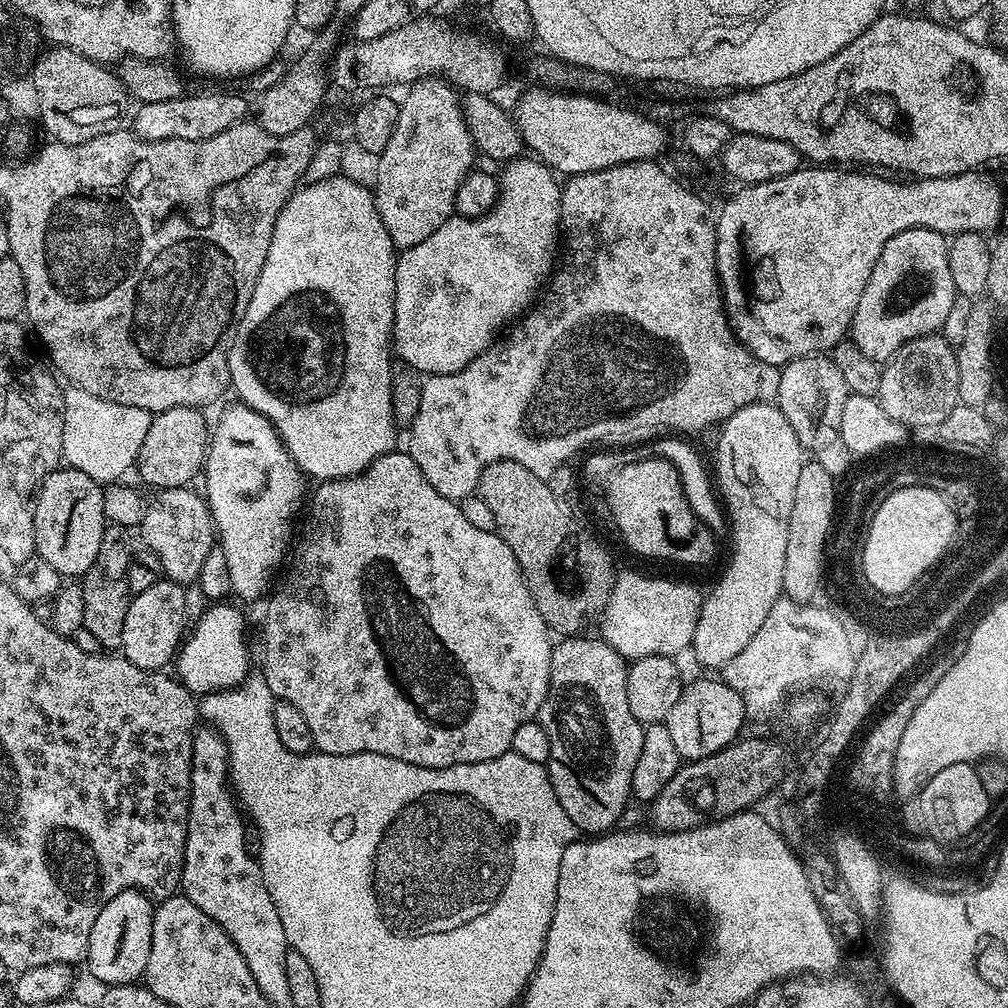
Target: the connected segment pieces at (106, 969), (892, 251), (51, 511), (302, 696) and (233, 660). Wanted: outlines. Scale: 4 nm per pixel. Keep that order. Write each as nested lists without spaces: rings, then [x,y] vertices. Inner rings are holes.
[[[139,890],[119,892],[102,906],[102,914],[94,918],[94,930],[90,930],[86,961],[86,967],[94,979],[101,980],[101,985],[135,984],[144,976],[150,958],[153,911],[153,901]]]
[[[911,228],[899,232],[897,236],[886,242],[882,254],[876,260],[872,271],[868,273],[868,284],[860,296],[856,312],[852,315],[851,339],[856,341],[862,354],[887,362],[893,359],[899,345],[928,334],[924,332],[932,332],[935,328],[942,327],[947,322],[956,300],[958,301],[958,293],[954,280],[950,278],[948,240],[941,233],[929,228]]]
[[[61,466],[40,483],[34,507],[36,555],[50,562],[50,566],[54,566],[61,577],[83,577],[90,566],[94,566],[94,558],[98,558],[98,546],[102,546],[106,531],[101,485],[77,468]]]
[[[393,450],[380,456],[357,476],[326,480],[315,487],[316,493],[313,496],[311,493],[307,505],[308,521],[304,524],[304,533],[291,553],[292,569],[284,585],[267,597],[262,675],[273,697],[298,706],[302,718],[306,718],[310,726],[313,745],[326,754],[349,756],[369,752],[423,768],[449,768],[455,764],[486,762],[512,751],[518,726],[536,720],[548,696],[550,658],[554,647],[553,633],[542,614],[538,614],[536,600],[524,580],[518,558],[514,558],[514,550],[510,550],[495,532],[478,530],[478,526],[472,525],[466,514],[462,514],[457,501],[438,494],[438,490],[426,482],[422,470],[418,470],[418,462],[404,450]]]
[[[216,602],[204,612],[204,617],[196,624],[196,629],[187,633],[182,647],[174,660],[175,675],[179,683],[183,684],[193,694],[207,694],[209,692],[223,692],[226,688],[234,688],[243,684],[250,675],[248,669],[248,644],[244,641],[244,616],[229,602]]]

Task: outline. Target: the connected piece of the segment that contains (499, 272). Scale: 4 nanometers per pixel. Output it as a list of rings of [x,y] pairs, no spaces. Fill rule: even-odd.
[[[536,158],[526,159],[515,159],[503,165],[504,173],[499,173],[498,176],[500,198],[485,216],[469,218],[453,215],[452,219],[438,226],[438,230],[434,230],[434,234],[430,234],[426,242],[418,242],[418,246],[405,248],[399,253],[396,262],[392,338],[395,355],[399,359],[401,356],[407,367],[433,376],[462,370],[467,364],[474,362],[474,358],[492,347],[498,336],[496,331],[507,320],[515,321],[533,303],[546,277],[553,271],[552,255],[555,252],[557,255],[558,252],[556,235],[559,237],[562,232],[562,184],[559,179],[555,180],[557,177],[547,164]]]

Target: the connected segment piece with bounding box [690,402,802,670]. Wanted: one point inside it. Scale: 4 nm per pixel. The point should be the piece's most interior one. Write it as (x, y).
(758, 460)

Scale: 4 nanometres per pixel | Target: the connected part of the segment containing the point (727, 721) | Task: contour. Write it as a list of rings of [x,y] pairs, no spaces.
[[[723,679],[692,680],[689,684],[687,681],[681,687],[678,702],[674,702],[674,710],[670,710],[666,721],[670,739],[674,741],[681,761],[701,760],[736,743],[746,724],[744,705],[738,691],[724,683]]]

